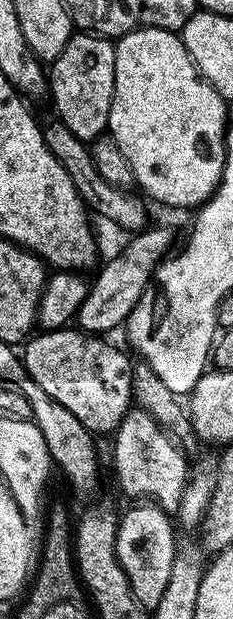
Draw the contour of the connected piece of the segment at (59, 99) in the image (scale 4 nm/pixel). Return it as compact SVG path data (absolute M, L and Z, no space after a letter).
M74 32L67 47L47 69L47 93L53 96L56 120L62 121L80 141L92 143L108 130L111 99L115 95L116 44L98 33Z

